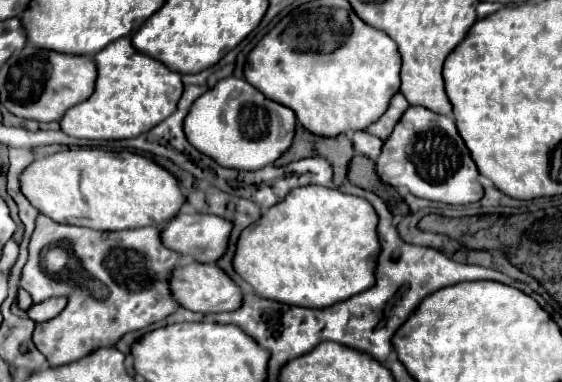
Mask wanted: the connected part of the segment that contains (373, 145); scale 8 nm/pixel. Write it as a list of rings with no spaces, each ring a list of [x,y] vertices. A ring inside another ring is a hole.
[[[354,132],[352,134],[352,144],[354,144],[354,150],[358,154],[364,154],[364,156],[376,160],[380,156],[380,152],[382,152],[384,142],[380,138],[368,134],[368,132]]]

